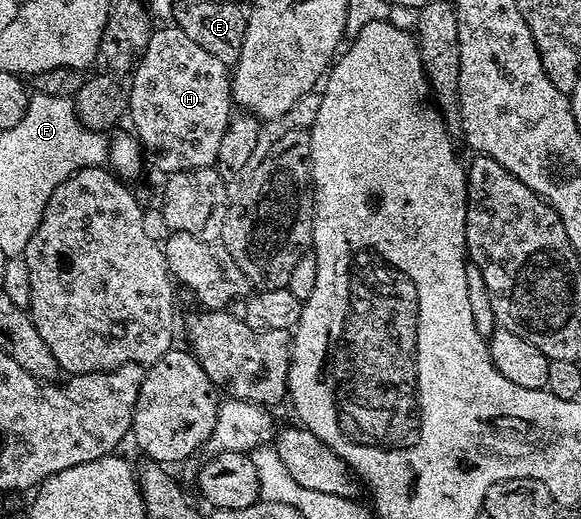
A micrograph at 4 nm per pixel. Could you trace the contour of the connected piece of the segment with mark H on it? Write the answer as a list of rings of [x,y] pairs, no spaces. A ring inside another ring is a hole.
[[[178,25],[171,27],[158,26],[153,32],[153,36],[149,39],[148,45],[145,46],[145,52],[141,55],[141,60],[135,64],[134,75],[131,75],[131,97],[128,118],[133,119],[132,130],[135,132],[136,138],[139,140],[142,148],[146,152],[153,151],[153,155],[157,158],[159,166],[165,170],[165,173],[175,171],[190,171],[191,169],[199,169],[200,167],[212,167],[218,161],[221,155],[221,147],[226,146],[227,136],[229,134],[229,121],[235,111],[233,101],[233,80],[231,78],[230,68],[223,61],[219,61],[219,57],[213,57],[211,53],[207,53],[207,49],[203,49],[203,45],[197,45],[195,41],[191,41],[191,37],[187,37],[187,33],[183,33],[183,29]]]

